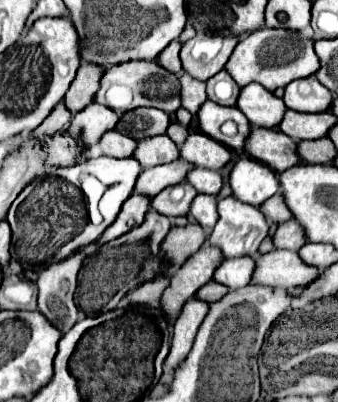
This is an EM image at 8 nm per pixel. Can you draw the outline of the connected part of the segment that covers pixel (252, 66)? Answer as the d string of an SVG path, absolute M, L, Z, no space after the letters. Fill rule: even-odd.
M290 29L252 31L244 39L240 39L230 61L226 63L226 71L240 87L248 83L260 83L264 89L272 93L276 89L284 89L294 79L304 79L314 75L318 69L320 69L320 59L316 57L316 51L314 51L314 39L308 37L308 43L306 43L306 39L302 39L298 31L290 31Z

